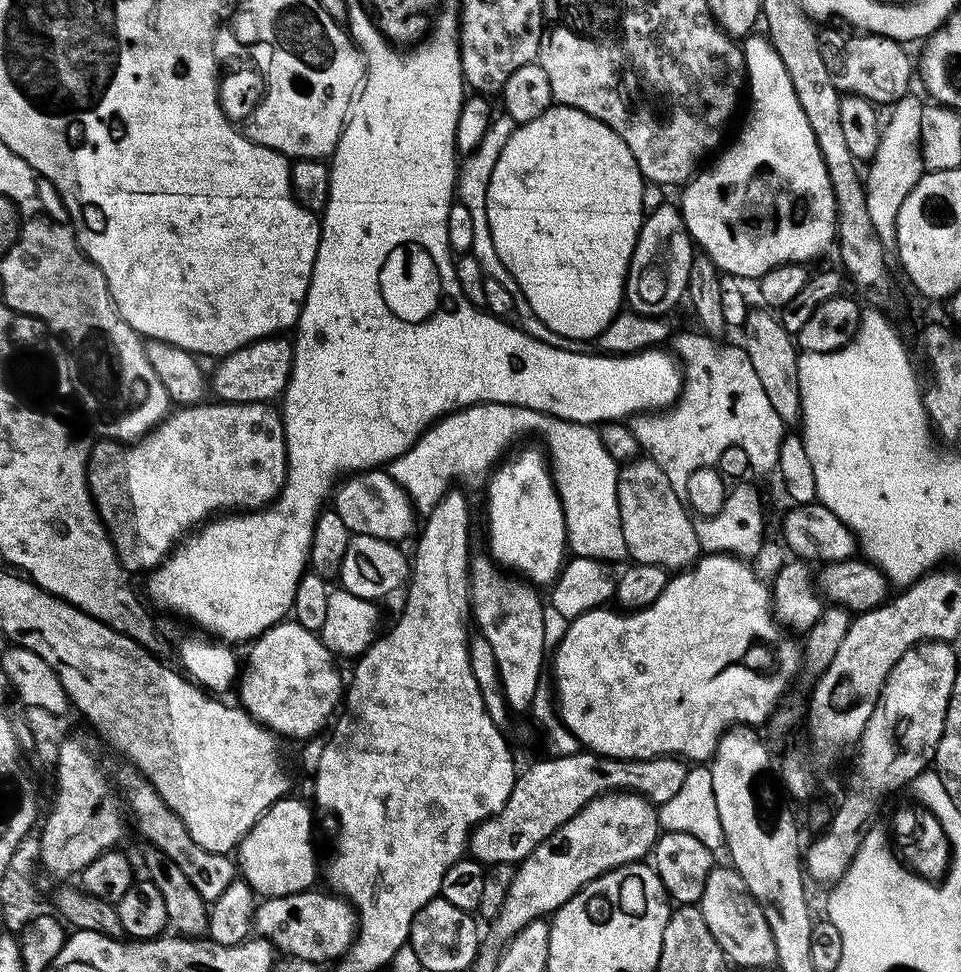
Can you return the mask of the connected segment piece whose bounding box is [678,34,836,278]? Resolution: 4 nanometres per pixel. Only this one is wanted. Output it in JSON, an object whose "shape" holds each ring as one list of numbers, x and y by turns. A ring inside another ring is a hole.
{"shape":[[749,35,742,44,746,96,752,99,748,121,736,144,728,149,725,147,719,153,720,160,714,161,712,168,697,171,683,185,681,192,684,193,678,199,693,245,708,256,721,273,737,278,759,278,781,264,807,265,808,260,833,247,836,235,834,192,826,174,826,164,822,162,818,144,814,142,814,132,806,122,806,114,802,114,802,106,798,106,798,96,794,94,794,86,790,86,790,74,786,74,786,66,782,66,778,50,774,50,767,35,756,35]]}

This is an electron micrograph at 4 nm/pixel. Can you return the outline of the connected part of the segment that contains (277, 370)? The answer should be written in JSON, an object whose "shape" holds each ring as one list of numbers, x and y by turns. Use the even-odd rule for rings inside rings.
{"shape":[[275,336,256,340,223,357,210,375,211,395,226,404,267,403,277,399,286,389,292,372,293,343,284,339]]}

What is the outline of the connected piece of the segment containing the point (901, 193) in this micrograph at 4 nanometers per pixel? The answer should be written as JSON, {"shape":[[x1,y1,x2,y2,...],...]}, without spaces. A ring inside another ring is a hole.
{"shape":[[909,94,891,105,888,120,883,121,880,129,878,150,872,155,867,165,868,178,863,181,866,194,866,211,870,213,870,222,874,222,874,230,885,246,895,245,896,218,902,202,906,202,906,194,914,190,914,186,924,175,924,159,920,153,920,123,925,101,920,101,915,94]]}

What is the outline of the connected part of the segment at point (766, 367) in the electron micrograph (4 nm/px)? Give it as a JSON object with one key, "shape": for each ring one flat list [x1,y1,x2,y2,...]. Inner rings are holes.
{"shape":[[753,307,749,311,744,323,743,350,750,358,750,366,754,366,754,374,758,374,759,380,762,381,762,390,766,390,770,406,774,406,774,414,778,414,778,418,782,418,786,426,799,425,802,400,798,386,798,349,794,343,793,333,784,329,779,319,767,307,759,307]]}

